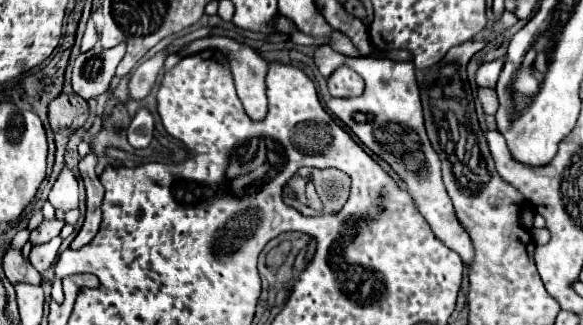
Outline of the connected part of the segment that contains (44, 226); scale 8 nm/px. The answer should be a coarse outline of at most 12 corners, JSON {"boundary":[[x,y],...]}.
{"boundary":[[43,221],[31,231],[31,245],[57,237],[65,221]]}

